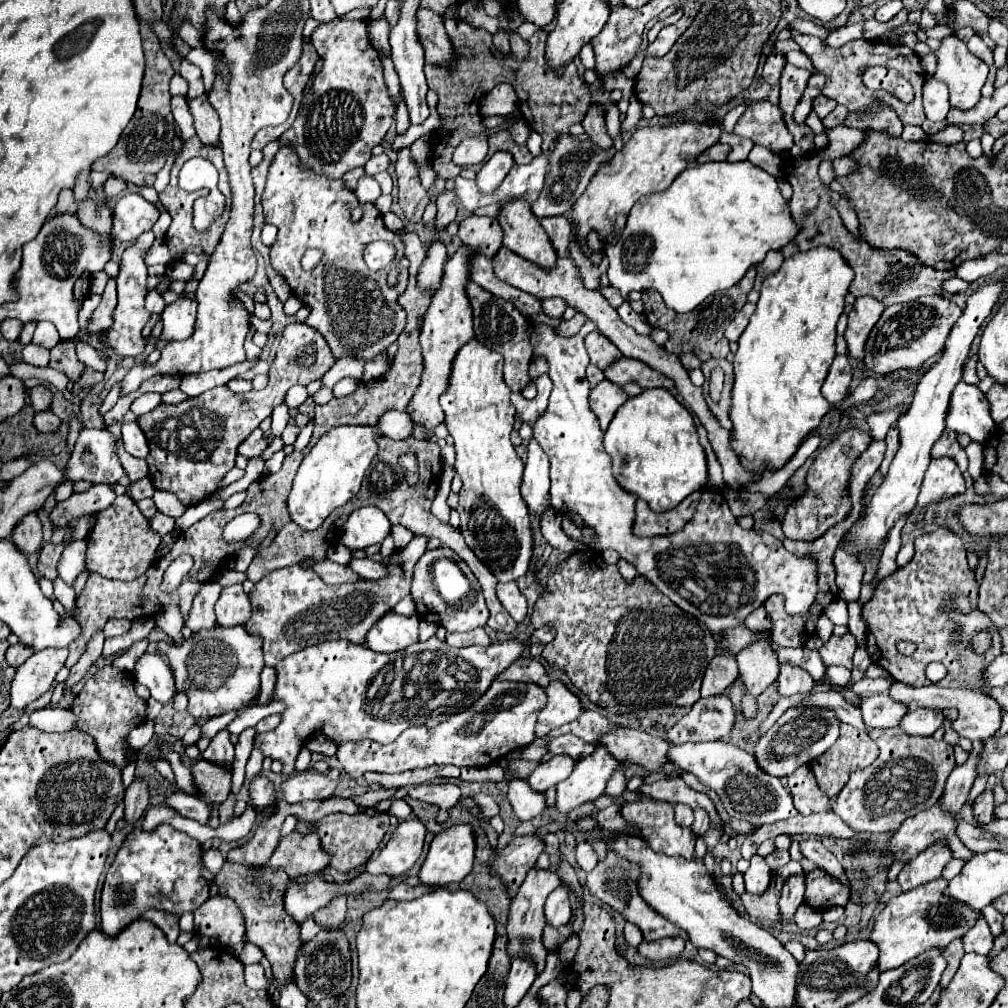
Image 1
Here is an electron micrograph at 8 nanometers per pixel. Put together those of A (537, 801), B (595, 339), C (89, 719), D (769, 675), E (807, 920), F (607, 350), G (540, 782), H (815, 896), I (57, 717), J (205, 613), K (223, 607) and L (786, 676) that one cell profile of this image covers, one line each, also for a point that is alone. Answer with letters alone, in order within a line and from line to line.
A
B F
C
D
E
G
H
I
J
K
L

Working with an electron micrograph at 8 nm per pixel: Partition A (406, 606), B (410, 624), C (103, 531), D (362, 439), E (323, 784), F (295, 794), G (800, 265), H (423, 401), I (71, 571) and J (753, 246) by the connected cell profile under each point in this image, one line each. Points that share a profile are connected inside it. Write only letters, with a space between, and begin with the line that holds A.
A
B
C
D
E F
G
H
I
J

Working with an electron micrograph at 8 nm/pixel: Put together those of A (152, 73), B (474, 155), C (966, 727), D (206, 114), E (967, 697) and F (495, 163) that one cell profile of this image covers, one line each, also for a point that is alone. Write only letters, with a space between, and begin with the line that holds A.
A
B
C E
D
F

